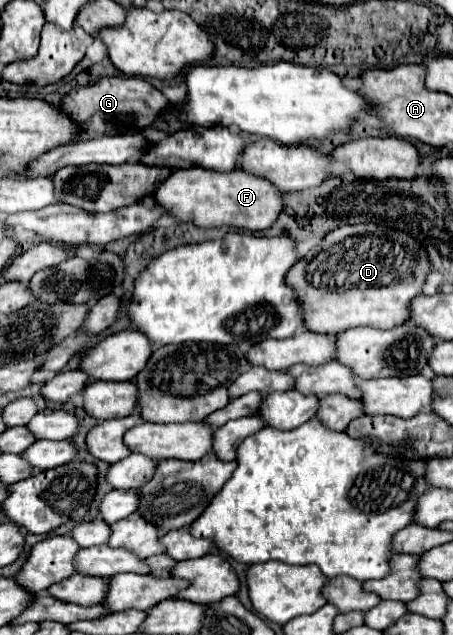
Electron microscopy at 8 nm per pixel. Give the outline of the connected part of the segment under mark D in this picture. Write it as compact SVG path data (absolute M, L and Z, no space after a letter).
M359 223L359 225L343 225L343 227L337 227L335 231L331 231L331 233L323 239L323 243L321 243L319 247L315 247L313 251L309 251L309 253L291 269L291 273L287 275L287 283L295 289L297 297L303 301L303 305L305 305L305 309L307 309L307 329L311 329L311 331L315 331L315 333L331 333L331 335L333 335L333 333L343 333L345 329L351 329L351 327L365 327L365 325L369 325L369 327L377 327L377 329L393 329L393 327L397 327L397 325L403 325L403 323L411 317L411 301L413 301L413 297L421 295L423 285L425 285L425 279L427 279L427 275L429 275L431 271L433 271L433 269L431 269L431 259L429 259L425 247L423 247L419 241L415 241L409 233L399 231L399 229L391 229L391 227L387 227L387 225Z

